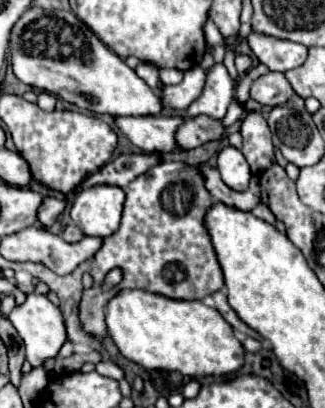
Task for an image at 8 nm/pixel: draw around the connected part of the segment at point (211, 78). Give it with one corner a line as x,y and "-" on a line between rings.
213,64
205,74
207,78
205,78
203,92
187,108
187,114
189,116
209,114
211,118
223,118
235,96
235,84
223,64

